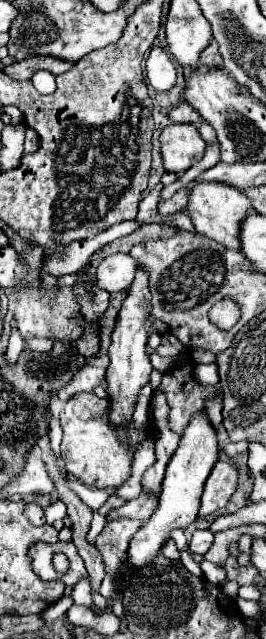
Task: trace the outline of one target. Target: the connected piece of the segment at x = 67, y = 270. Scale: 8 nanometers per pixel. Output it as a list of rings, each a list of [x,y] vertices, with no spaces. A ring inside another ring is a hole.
[[[132,218],[132,220],[124,220],[120,224],[114,224],[114,226],[106,228],[104,232],[100,232],[94,238],[86,238],[82,242],[76,240],[76,242],[70,242],[70,244],[58,244],[54,248],[54,252],[52,252],[54,256],[50,254],[48,260],[46,260],[46,264],[42,264],[42,266],[44,266],[44,270],[48,274],[54,274],[54,276],[74,274],[78,268],[82,268],[88,262],[88,258],[94,252],[98,252],[100,248],[104,248],[106,244],[110,244],[116,238],[132,234],[140,226],[142,226],[140,220]]]

